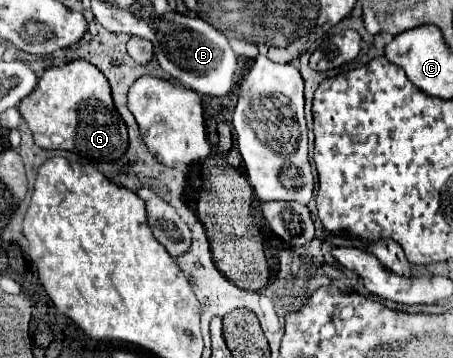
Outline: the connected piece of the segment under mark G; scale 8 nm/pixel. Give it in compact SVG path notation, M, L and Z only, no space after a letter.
M74 60L62 68L58 68L58 66L48 68L40 76L36 90L20 102L20 112L22 112L28 128L34 134L36 146L40 146L40 148L68 150L68 152L74 152L78 156L88 158L92 164L116 162L128 150L128 130L126 130L126 124L120 118L118 110L114 108L110 84L108 84L106 76L86 60Z

